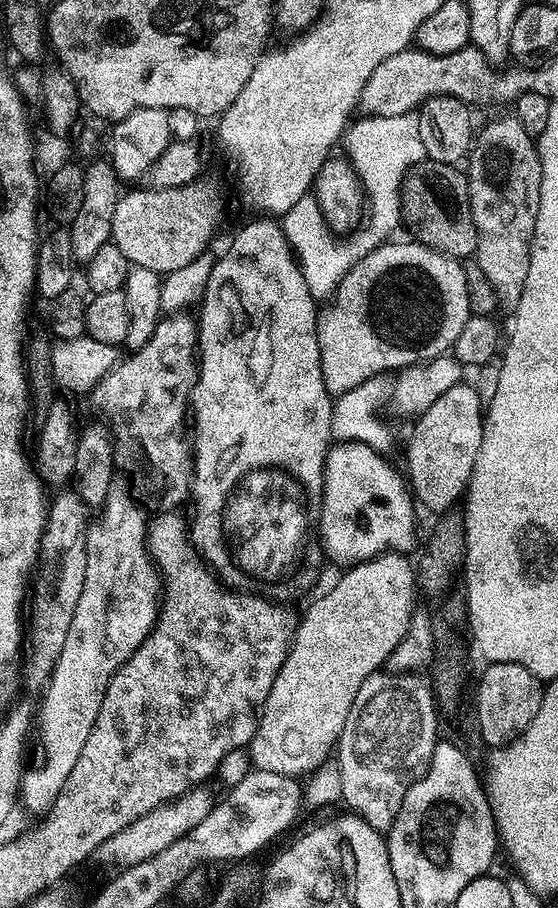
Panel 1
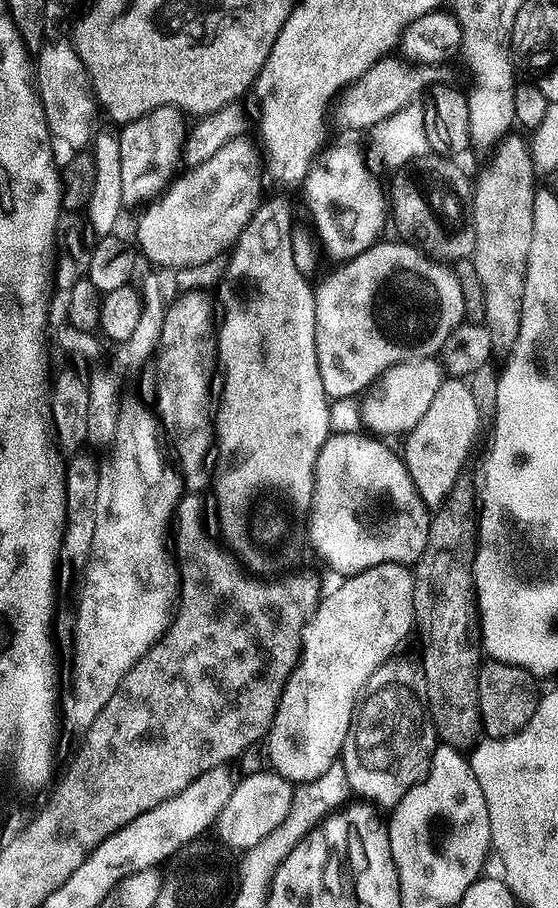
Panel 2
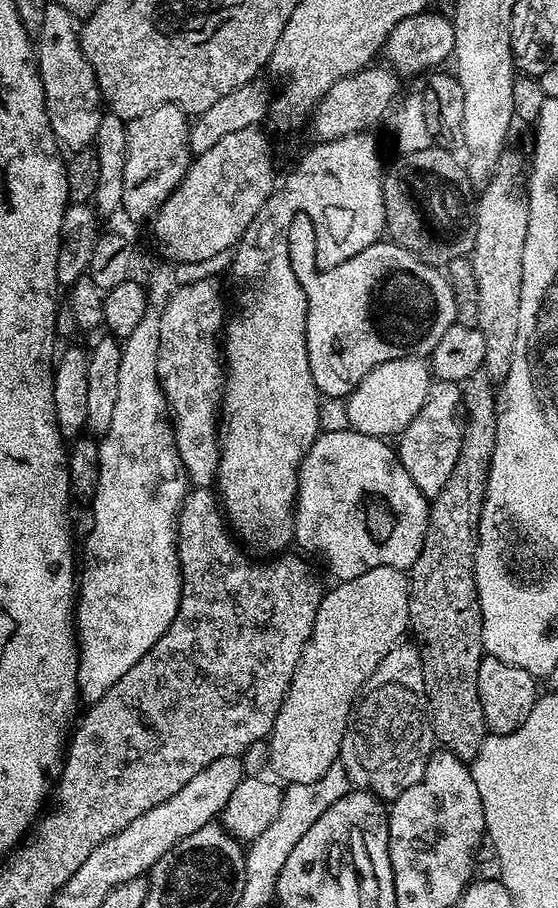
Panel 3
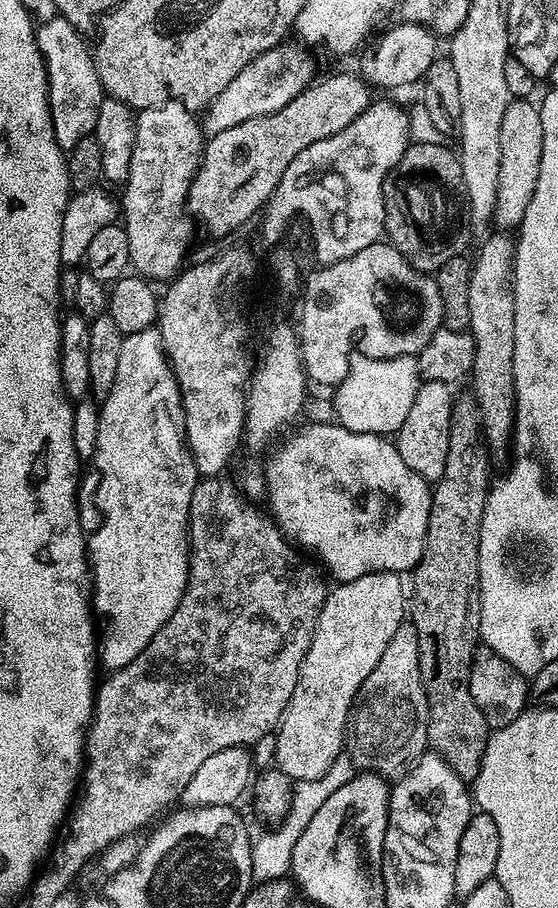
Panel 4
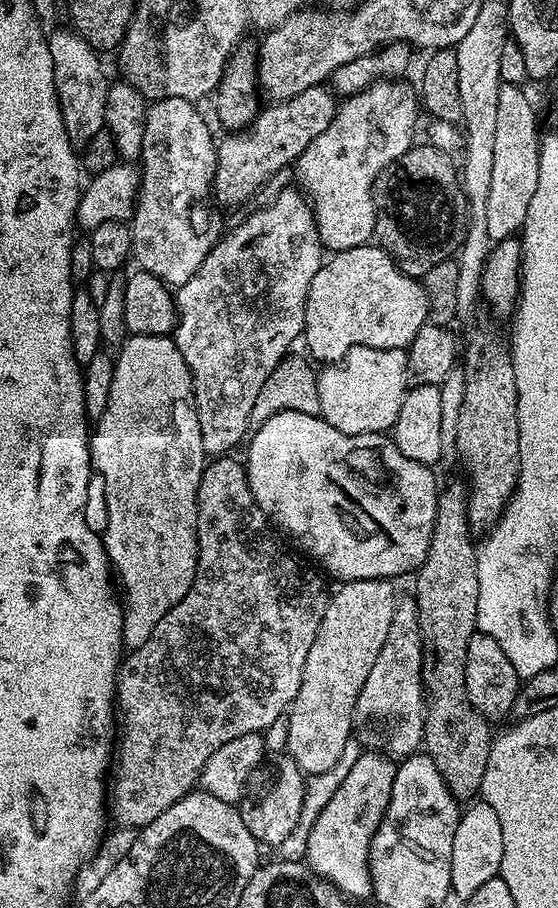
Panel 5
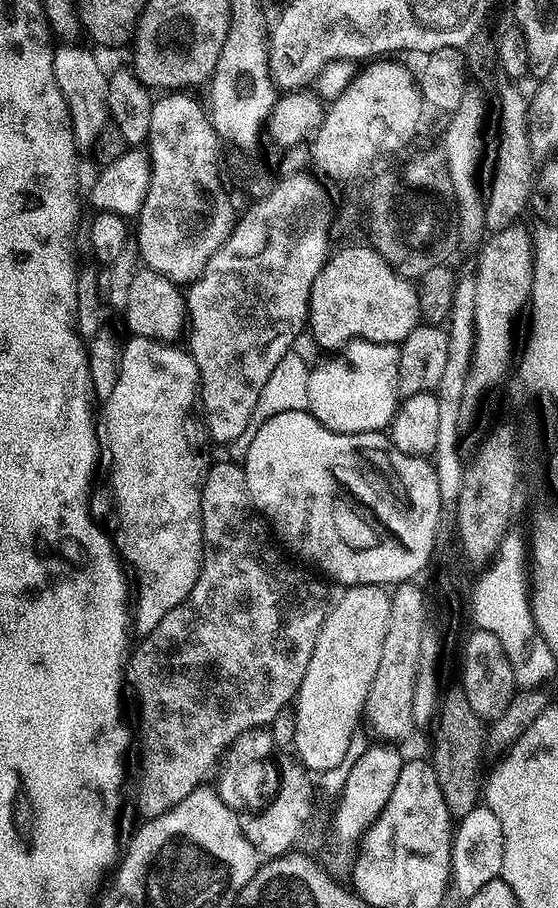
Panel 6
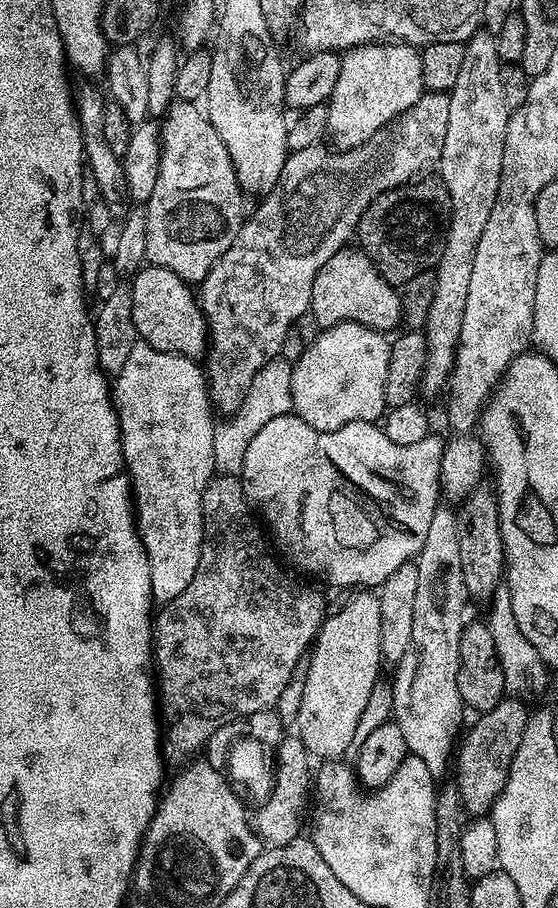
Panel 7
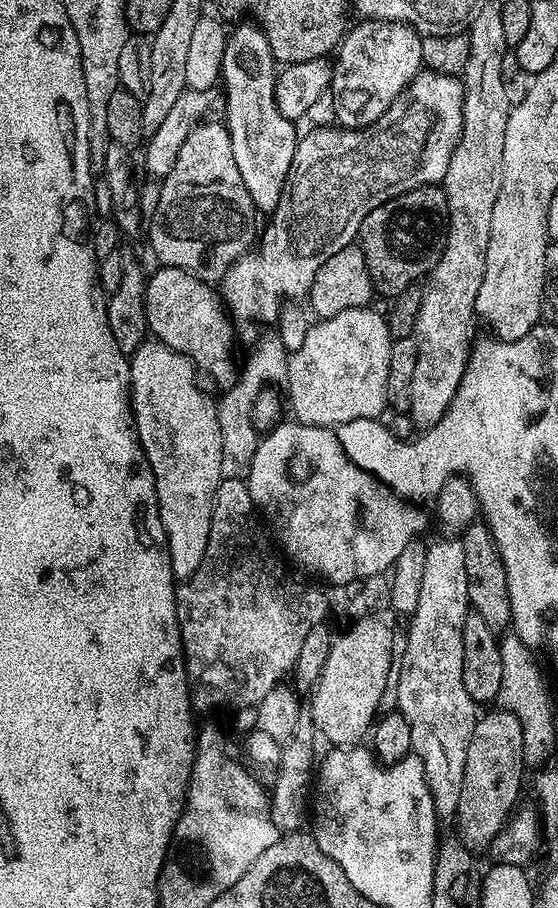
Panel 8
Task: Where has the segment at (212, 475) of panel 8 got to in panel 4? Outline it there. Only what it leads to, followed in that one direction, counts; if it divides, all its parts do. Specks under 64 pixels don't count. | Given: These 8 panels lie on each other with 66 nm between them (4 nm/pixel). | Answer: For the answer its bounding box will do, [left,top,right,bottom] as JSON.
[86,327,198,670]

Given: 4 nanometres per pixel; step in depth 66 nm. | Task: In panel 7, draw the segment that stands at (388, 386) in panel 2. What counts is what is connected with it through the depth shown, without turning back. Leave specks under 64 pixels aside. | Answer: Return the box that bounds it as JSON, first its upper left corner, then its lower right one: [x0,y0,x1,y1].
[292,322,391,432]

